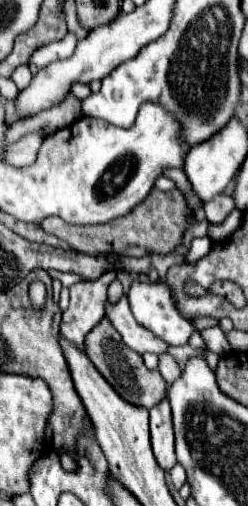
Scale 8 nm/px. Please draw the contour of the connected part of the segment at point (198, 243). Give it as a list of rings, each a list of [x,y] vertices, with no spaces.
[[[207,236],[202,238],[194,238],[186,255],[186,262],[194,262],[205,256],[211,245],[212,242]]]

